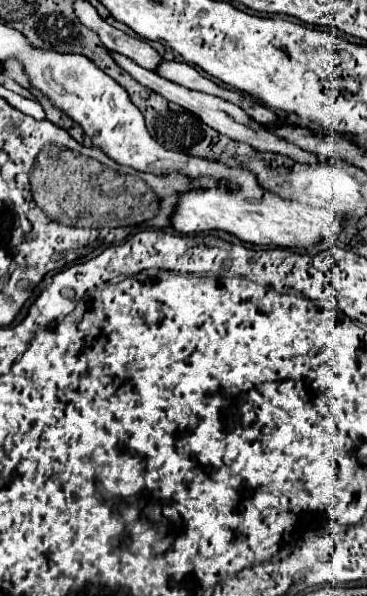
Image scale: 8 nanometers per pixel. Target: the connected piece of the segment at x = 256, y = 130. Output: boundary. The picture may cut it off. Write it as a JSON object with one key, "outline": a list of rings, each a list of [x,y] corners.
{"outline":[[[111,53],[111,55],[113,55],[113,59],[117,59],[117,65],[121,65],[125,71],[129,71],[129,75],[133,75],[141,85],[145,85],[145,87],[157,91],[159,95],[163,95],[165,99],[169,99],[169,101],[173,101],[173,103],[185,107],[187,111],[191,111],[191,113],[195,113],[197,117],[201,117],[205,125],[209,125],[211,129],[215,129],[215,131],[219,131],[219,133],[223,133],[223,135],[229,135],[231,139],[245,141],[245,143],[249,143],[251,147],[255,147],[257,151],[283,153],[283,155],[287,155],[287,157],[291,157],[291,159],[295,159],[295,161],[299,161],[299,163],[309,163],[309,165],[313,165],[313,163],[325,163],[325,161],[327,161],[327,159],[323,159],[323,157],[319,157],[319,155],[315,155],[315,153],[311,153],[311,151],[305,151],[305,149],[297,147],[295,143],[289,143],[289,141],[281,139],[279,135],[267,131],[263,125],[259,125],[257,121],[253,121],[241,107],[237,107],[237,105],[233,105],[233,103],[229,103],[229,101],[225,101],[225,99],[219,99],[219,97],[213,97],[213,95],[207,95],[207,93],[199,93],[199,91],[191,91],[191,89],[187,89],[187,87],[183,87],[183,85],[177,85],[177,83],[173,83],[173,81],[163,79],[161,75],[153,75],[153,71],[145,71],[143,67],[137,67],[137,63],[133,63],[131,59],[125,59],[123,55],[117,55],[117,53]]]}

